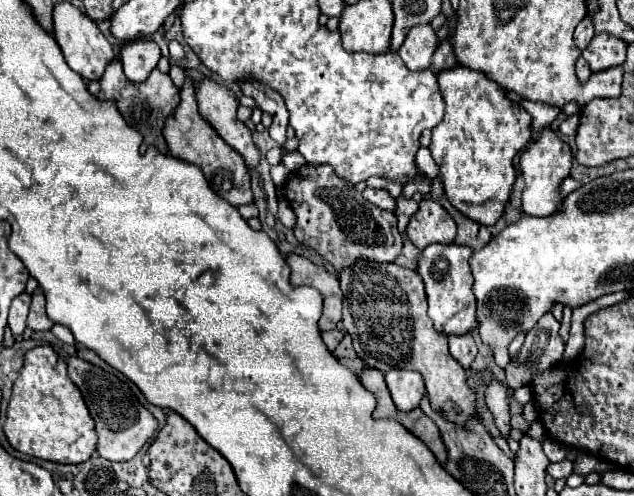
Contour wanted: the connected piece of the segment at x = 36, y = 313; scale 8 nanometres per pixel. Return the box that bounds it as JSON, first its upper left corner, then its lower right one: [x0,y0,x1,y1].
[28,287,54,331]

